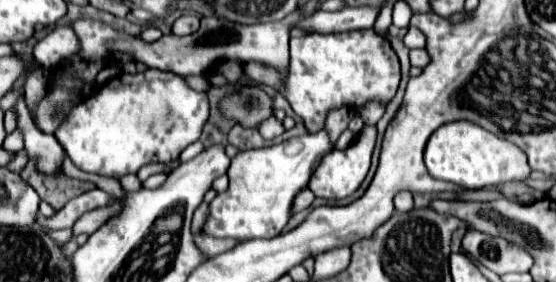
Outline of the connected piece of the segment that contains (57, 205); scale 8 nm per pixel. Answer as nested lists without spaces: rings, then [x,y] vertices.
[[[30,161],[24,167],[22,179],[40,195],[42,201],[50,203],[54,211],[60,211],[72,197],[78,197],[96,187],[94,183],[88,183],[88,181],[70,179],[62,171],[54,175],[44,175],[36,169],[36,161]]]

